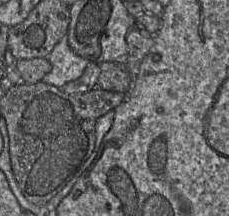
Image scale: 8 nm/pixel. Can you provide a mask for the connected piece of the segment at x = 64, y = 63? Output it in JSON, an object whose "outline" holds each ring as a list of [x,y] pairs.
{"outline":[[[67,35],[55,45],[47,57],[52,68],[43,78],[42,82],[62,87],[70,81],[78,79],[92,62],[75,54],[68,44]]]}

